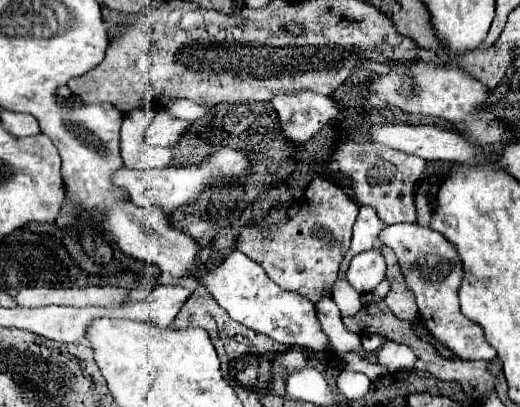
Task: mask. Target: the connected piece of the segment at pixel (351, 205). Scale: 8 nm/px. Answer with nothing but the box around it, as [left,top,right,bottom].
[235,177,357,303]

